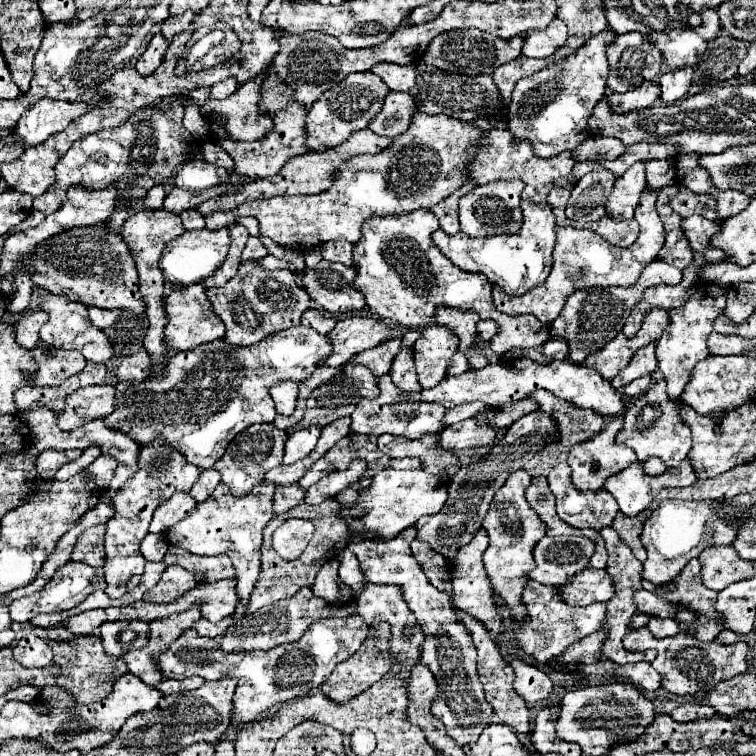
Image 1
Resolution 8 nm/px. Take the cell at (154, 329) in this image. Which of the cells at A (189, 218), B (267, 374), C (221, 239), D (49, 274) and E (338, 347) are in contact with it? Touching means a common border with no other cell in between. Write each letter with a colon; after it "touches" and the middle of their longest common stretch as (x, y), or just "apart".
A: touches (181, 222)
B: touches (160, 368)
C: touches (161, 255)
D: touches (136, 270)
E: apart

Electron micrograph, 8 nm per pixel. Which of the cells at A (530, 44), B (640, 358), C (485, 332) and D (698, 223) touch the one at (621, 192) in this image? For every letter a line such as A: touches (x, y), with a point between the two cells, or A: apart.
A: apart
B: apart
C: apart
D: apart

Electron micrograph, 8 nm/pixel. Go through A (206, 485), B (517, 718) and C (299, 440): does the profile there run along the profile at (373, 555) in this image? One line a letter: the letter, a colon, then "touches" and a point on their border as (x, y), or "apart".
A: apart
B: touches (476, 658)
C: apart

